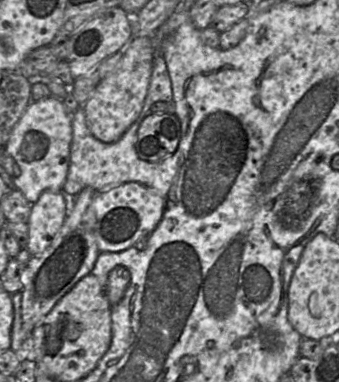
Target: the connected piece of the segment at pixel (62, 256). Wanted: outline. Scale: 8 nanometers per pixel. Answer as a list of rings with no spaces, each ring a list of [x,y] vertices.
[[[85,188],[76,195],[75,205],[51,245],[42,253],[34,255],[25,265],[21,276],[21,317],[25,333],[25,353],[32,353],[32,334],[36,325],[82,277],[91,274],[100,254],[94,235],[95,214],[92,208],[96,193],[98,192],[92,188]]]

